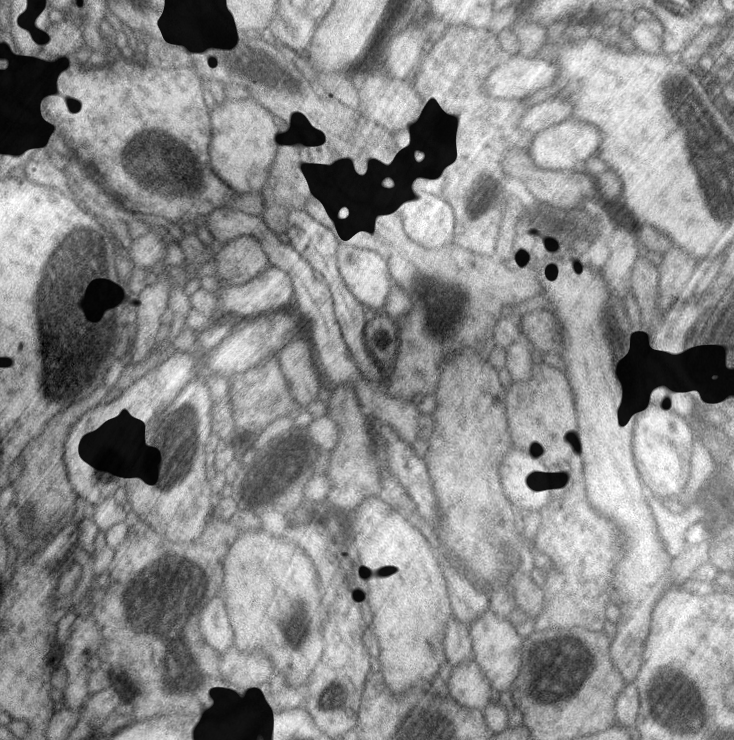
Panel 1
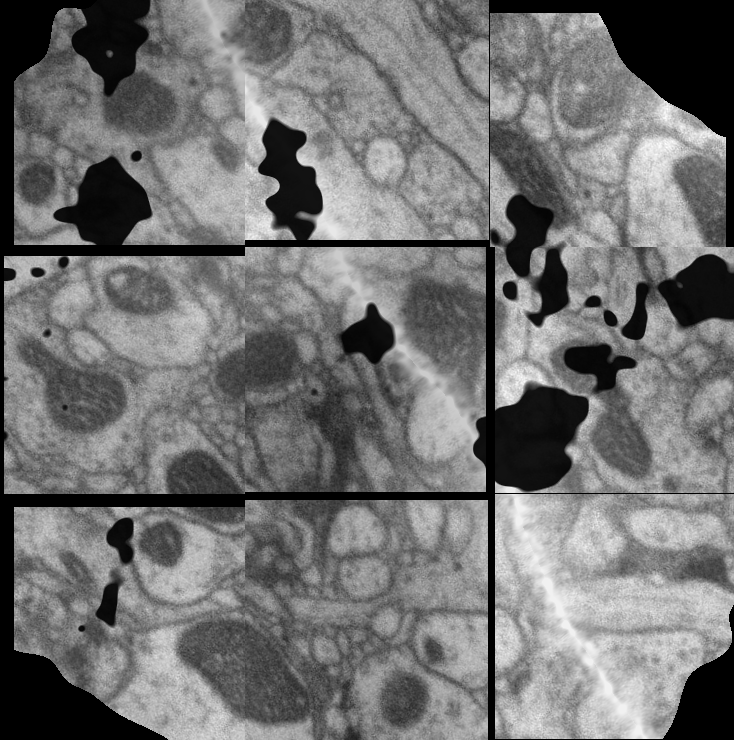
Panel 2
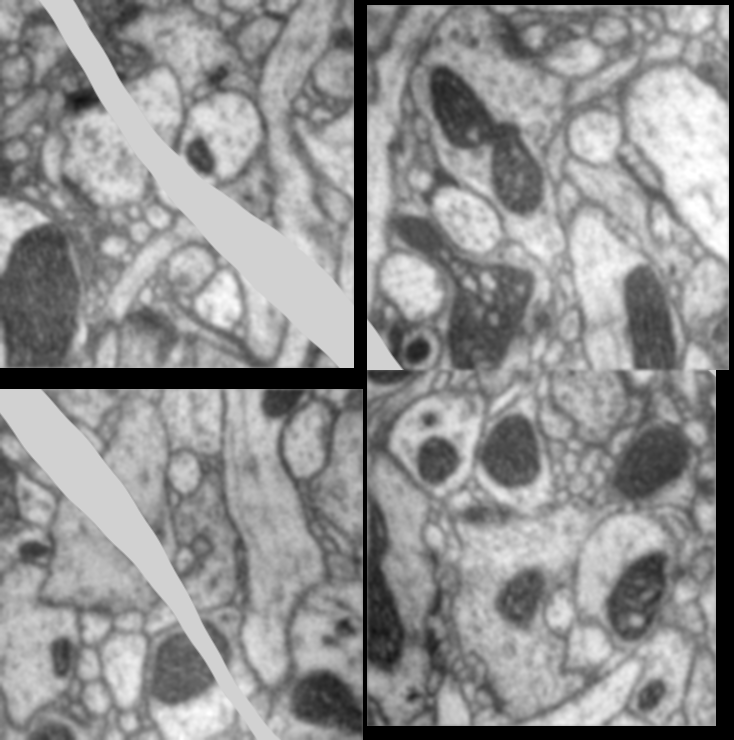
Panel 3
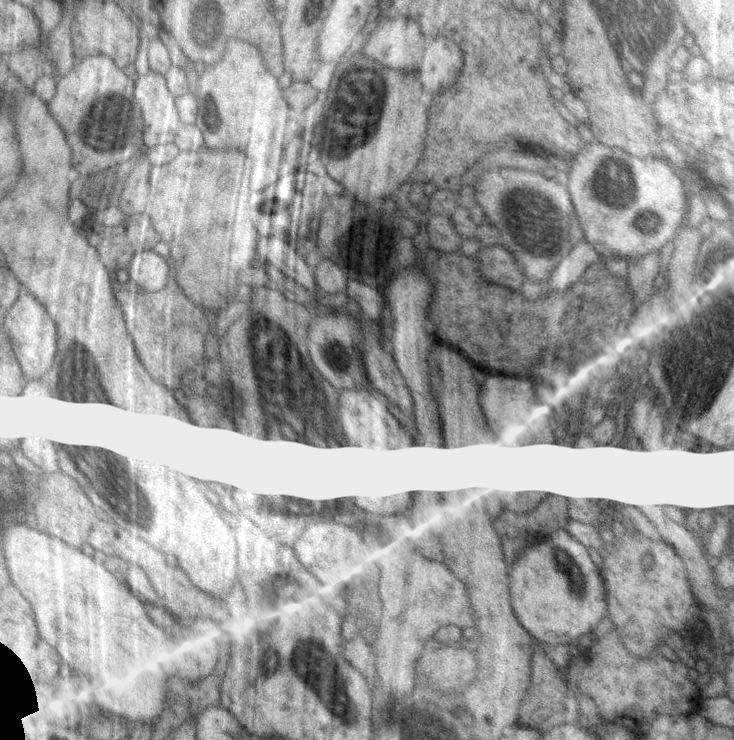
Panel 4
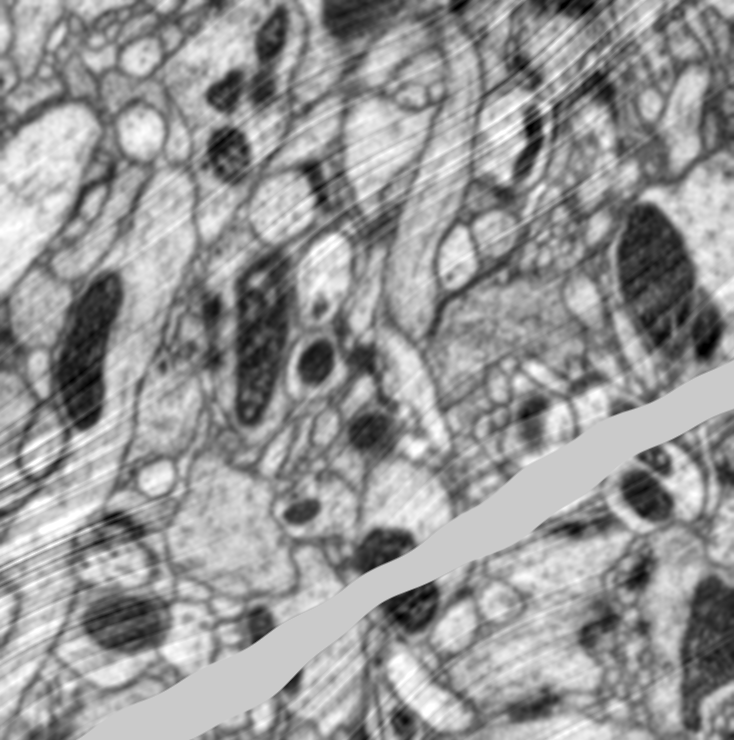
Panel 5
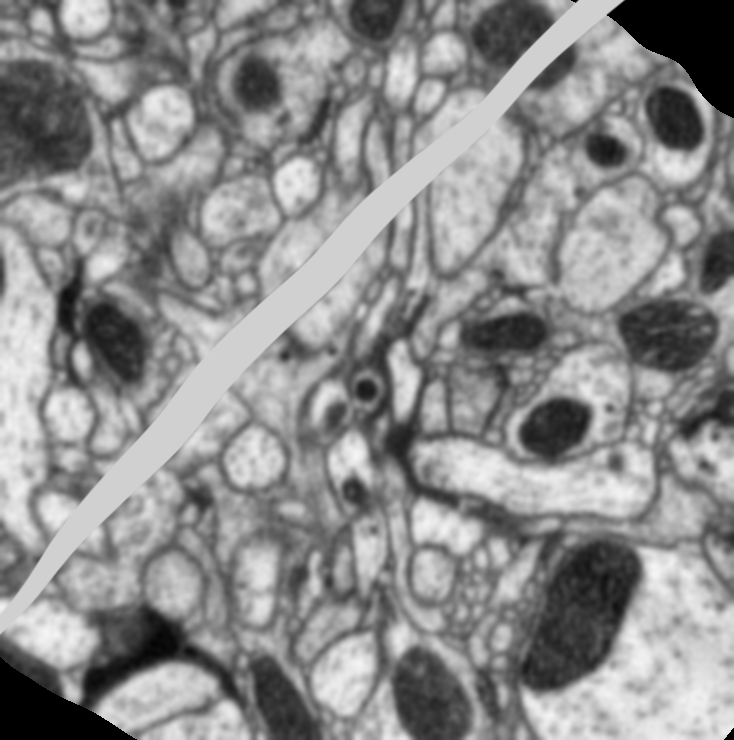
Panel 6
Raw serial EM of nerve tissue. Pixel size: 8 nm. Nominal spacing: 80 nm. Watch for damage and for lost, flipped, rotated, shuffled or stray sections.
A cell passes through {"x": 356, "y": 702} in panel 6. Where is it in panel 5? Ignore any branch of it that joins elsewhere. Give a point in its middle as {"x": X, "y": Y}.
{"x": 514, "y": 136}

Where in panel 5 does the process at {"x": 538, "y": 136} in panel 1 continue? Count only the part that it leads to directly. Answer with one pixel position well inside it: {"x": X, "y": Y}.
{"x": 143, "y": 132}

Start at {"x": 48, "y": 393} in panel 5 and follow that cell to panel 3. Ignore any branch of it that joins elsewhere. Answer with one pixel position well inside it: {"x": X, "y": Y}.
{"x": 697, "y": 369}

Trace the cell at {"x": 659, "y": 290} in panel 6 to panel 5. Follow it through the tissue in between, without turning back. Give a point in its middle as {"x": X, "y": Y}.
{"x": 499, "y": 605}

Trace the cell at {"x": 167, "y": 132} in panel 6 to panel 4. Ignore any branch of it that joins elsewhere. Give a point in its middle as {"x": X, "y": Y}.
{"x": 34, "y": 333}

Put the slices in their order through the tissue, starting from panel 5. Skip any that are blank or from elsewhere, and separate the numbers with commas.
5, 4, 3, 2, 1, 6

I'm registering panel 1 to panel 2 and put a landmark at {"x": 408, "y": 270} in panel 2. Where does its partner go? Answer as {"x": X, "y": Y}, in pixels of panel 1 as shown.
{"x": 461, "y": 378}

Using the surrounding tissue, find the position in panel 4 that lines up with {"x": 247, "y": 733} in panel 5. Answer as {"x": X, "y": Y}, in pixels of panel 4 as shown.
{"x": 155, "y": 55}

